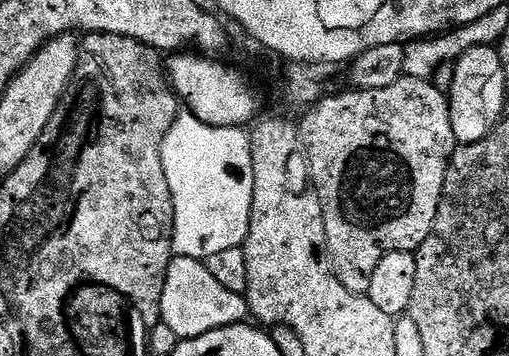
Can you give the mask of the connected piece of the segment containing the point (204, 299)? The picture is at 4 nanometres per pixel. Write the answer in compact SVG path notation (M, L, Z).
M185 256L173 259L164 283L160 318L180 340L193 340L195 336L247 321L249 316L247 299L241 293L226 290L226 286L210 274L207 263Z

